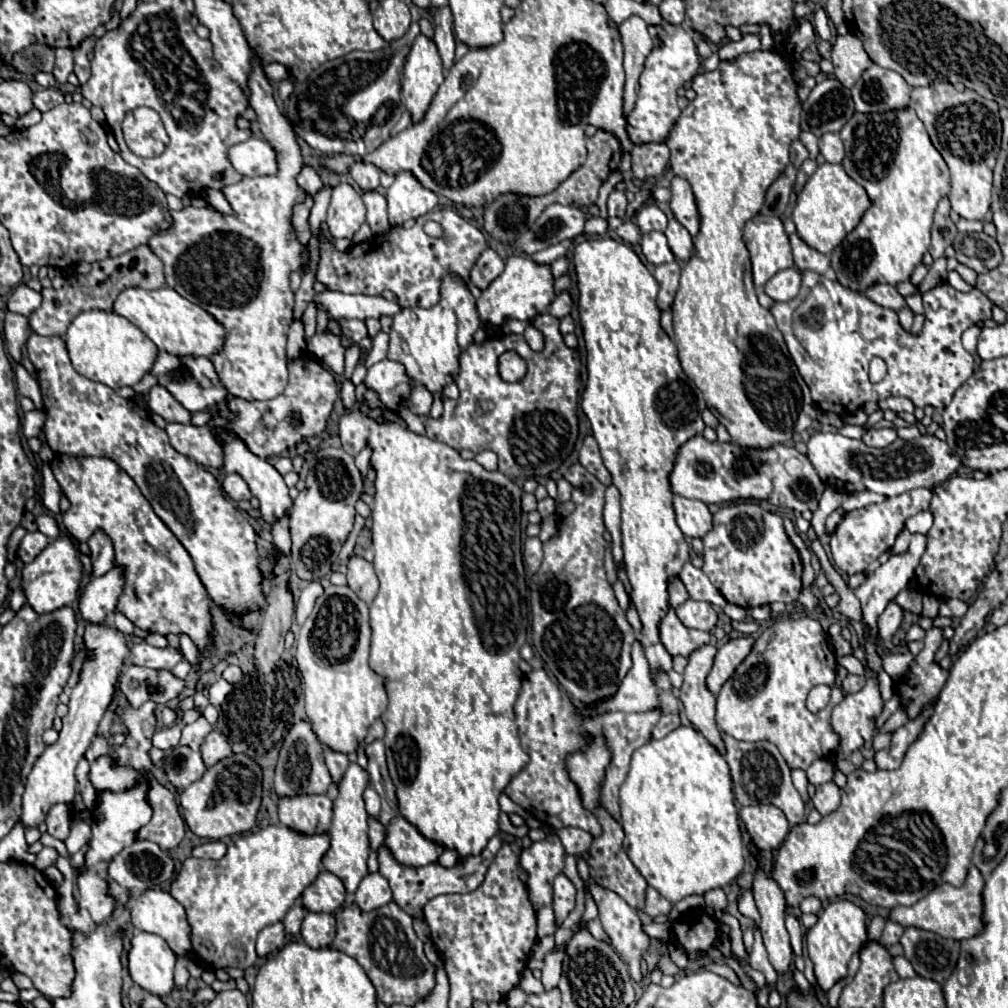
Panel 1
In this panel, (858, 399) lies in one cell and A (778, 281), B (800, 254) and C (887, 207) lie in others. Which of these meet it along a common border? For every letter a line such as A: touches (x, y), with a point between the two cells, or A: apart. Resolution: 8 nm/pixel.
A: touches (796, 296)
B: touches (814, 271)
C: touches (846, 286)

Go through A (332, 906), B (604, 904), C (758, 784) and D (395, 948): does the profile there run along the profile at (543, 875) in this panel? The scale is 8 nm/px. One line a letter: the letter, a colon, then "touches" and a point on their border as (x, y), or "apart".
A: apart
B: apart
C: apart
D: apart

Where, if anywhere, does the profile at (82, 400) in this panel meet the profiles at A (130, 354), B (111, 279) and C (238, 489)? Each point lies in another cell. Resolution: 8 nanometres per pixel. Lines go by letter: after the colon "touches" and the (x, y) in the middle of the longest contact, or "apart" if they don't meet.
A: touches (79, 372)
B: touches (47, 336)
C: touches (226, 494)

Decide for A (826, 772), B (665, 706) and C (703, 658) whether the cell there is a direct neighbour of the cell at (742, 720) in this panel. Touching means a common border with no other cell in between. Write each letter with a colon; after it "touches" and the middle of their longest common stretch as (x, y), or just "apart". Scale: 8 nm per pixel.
A: touches (817, 758)
B: apart
C: touches (714, 715)

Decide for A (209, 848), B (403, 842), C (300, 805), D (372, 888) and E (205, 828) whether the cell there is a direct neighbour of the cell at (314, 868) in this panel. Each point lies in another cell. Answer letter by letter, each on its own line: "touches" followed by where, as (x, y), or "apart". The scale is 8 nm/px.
A: touches (212, 859)
B: apart
C: touches (302, 832)
D: apart
E: touches (242, 833)

